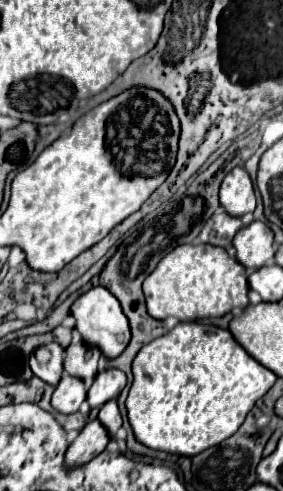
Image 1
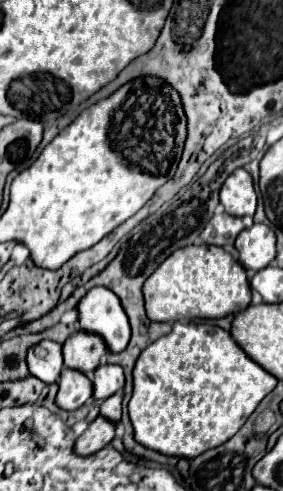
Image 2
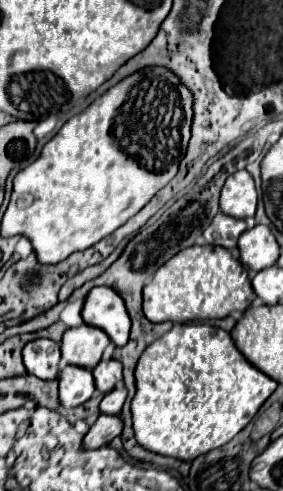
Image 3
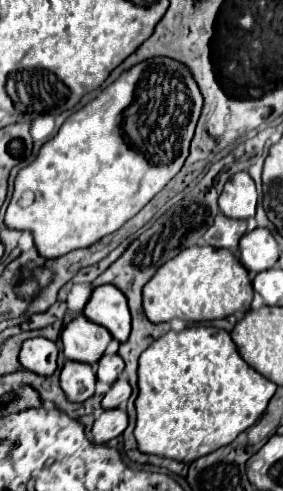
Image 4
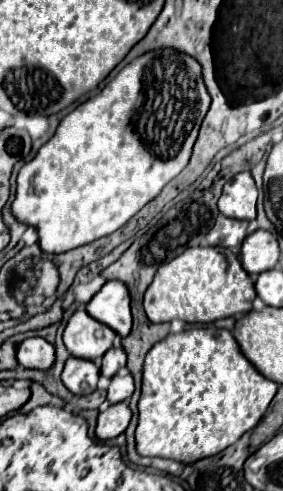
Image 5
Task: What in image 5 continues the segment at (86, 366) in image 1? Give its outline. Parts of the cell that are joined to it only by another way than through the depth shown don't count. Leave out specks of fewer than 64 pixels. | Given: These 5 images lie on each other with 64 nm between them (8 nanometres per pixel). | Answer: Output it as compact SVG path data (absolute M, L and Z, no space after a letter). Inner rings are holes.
M84 308L76 310L64 328L64 346L70 356L100 362L106 350L110 350L116 334L98 320L90 318Z

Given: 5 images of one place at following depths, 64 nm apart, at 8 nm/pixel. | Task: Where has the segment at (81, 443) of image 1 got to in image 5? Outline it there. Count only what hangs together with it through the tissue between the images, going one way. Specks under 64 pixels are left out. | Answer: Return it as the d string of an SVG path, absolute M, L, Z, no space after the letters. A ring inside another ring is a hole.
M120 402L120 404L112 404L108 406L104 412L100 412L98 416L98 424L96 424L96 438L98 440L110 440L116 438L118 434L122 434L128 428L128 422L132 418L130 408Z

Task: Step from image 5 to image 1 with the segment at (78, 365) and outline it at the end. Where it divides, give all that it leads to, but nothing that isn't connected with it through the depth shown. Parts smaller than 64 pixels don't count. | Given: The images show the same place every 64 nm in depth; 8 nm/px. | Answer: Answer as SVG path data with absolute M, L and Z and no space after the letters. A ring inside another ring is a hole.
M64 374L60 384L56 386L52 394L52 408L60 414L74 414L80 404L86 400L86 388L80 384L80 380L72 380L72 376Z

